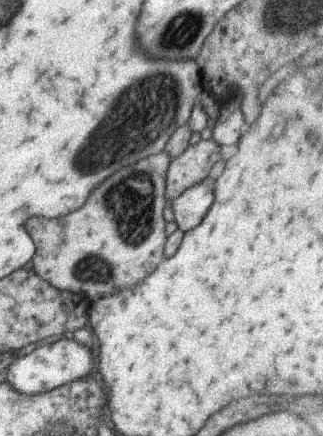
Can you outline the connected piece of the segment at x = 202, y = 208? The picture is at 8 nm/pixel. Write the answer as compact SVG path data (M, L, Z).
M210 177L189 187L169 207L169 218L184 232L194 229L206 215L214 201L215 181Z

